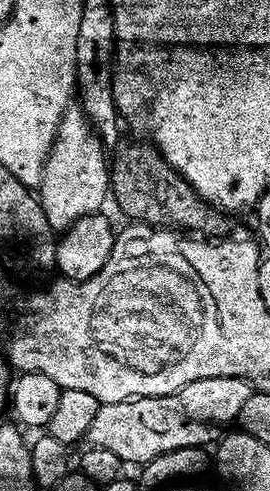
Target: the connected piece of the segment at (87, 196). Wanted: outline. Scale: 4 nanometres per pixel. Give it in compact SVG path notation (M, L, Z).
M79 107L66 110L38 186L40 206L46 211L46 223L50 223L53 231L69 229L78 219L105 208L104 200L107 202L110 197L110 161L103 151L84 112Z

